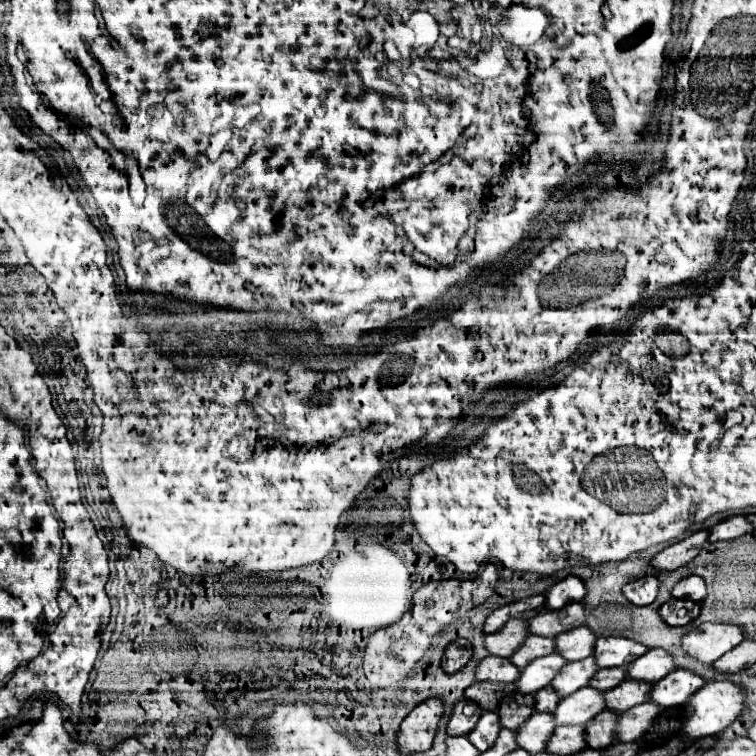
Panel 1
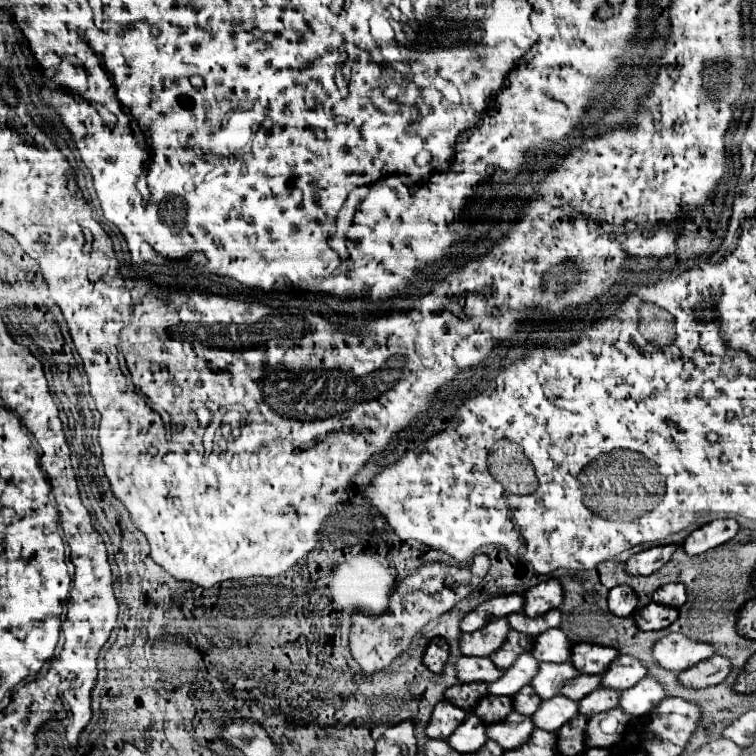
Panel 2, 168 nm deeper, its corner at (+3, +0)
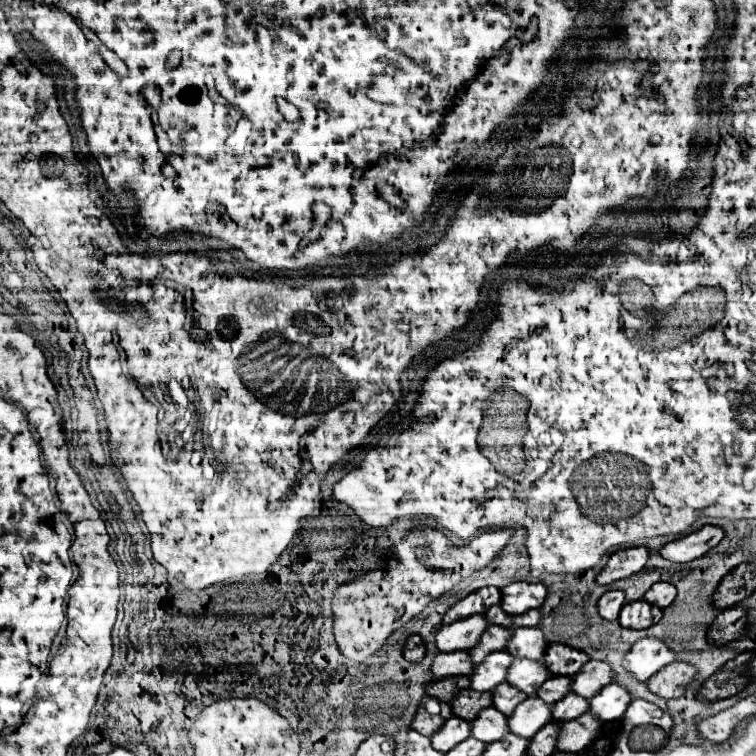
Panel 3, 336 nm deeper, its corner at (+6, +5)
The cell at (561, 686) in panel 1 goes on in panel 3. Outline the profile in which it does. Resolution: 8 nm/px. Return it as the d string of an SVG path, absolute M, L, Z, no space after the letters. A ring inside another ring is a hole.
M515 658L509 672L507 672L507 682L513 684L515 688L523 690L527 696L535 696L539 686L551 676L547 666L543 662L535 660L523 660Z

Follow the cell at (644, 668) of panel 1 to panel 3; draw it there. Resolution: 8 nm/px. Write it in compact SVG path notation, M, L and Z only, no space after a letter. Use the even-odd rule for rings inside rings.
M589 660L589 662L581 668L581 672L575 674L571 690L577 692L579 696L593 698L601 688L605 688L605 686L611 684L613 680L615 680L615 672L611 670L611 666L609 666L607 662Z

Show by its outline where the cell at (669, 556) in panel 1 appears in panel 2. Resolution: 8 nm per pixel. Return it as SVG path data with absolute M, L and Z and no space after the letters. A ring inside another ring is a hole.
M660 545L660 547L650 547L650 549L644 549L636 555L632 555L626 563L624 563L624 571L628 575L650 575L654 571L658 571L668 559L670 555L674 553L676 545Z

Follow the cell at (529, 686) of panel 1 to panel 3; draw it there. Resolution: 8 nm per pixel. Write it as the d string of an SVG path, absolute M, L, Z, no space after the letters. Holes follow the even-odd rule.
M491 652L483 664L475 666L475 672L471 674L471 688L479 692L493 692L499 684L505 682L507 670L511 666L511 652Z

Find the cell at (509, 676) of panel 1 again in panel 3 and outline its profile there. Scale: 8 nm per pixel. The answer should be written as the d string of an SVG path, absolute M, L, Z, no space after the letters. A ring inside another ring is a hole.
M439 652L435 662L433 662L433 668L431 672L437 676L437 678L449 678L449 676L469 676L473 674L475 670L475 664L469 656L469 652Z

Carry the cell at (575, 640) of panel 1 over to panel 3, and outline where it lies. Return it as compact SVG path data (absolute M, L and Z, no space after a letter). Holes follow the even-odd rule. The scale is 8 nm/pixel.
M515 628L511 636L511 644L507 644L507 652L519 658L543 660L547 650L547 640L541 628Z

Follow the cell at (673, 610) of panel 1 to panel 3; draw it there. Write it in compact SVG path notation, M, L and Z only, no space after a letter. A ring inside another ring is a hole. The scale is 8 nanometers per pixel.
M637 600L637 602L629 602L623 606L619 614L619 624L623 628L649 628L657 624L661 618L663 618L661 608L645 600Z

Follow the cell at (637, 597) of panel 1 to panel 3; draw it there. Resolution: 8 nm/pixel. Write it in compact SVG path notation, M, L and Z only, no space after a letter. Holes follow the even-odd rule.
M609 590L599 598L597 608L605 620L617 620L623 604L625 604L625 592L623 590Z

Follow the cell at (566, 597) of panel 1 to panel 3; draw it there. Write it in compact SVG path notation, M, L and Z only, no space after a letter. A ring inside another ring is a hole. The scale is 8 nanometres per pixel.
M513 582L503 590L501 608L511 614L525 614L533 608L541 608L547 596L547 586L543 582Z

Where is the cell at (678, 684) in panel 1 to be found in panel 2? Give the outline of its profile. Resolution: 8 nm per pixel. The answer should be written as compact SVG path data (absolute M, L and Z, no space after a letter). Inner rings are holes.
M644 677L642 681L638 681L638 685L620 693L618 707L622 707L624 713L628 713L628 715L638 717L638 715L652 711L664 697L666 697L666 693L664 693L662 685L652 677Z

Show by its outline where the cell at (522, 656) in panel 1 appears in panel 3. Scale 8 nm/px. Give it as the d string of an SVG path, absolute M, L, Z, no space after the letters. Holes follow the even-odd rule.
M491 626L491 628L487 628L487 632L481 636L479 644L469 650L473 662L481 664L491 652L505 650L509 640L511 640L511 630L509 628L503 628L503 626Z

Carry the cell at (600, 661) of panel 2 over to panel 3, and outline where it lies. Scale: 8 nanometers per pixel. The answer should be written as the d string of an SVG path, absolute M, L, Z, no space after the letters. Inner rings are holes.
M549 644L547 646L547 658L545 664L553 676L575 676L583 664L589 662L589 656L577 648L571 648L567 644Z

